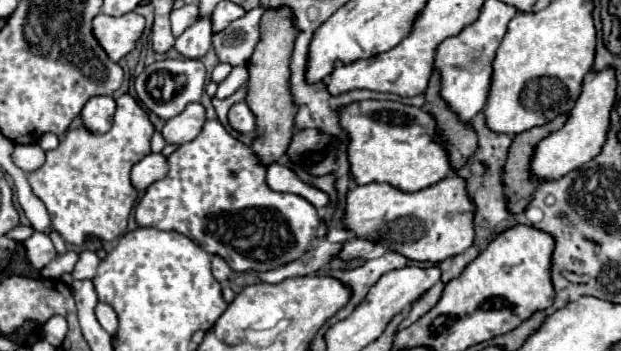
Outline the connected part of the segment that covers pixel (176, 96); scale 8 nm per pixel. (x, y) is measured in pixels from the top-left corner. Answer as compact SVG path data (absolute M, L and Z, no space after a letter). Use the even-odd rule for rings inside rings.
M164 59L156 61L136 77L136 95L144 109L160 115L164 121L176 117L178 113L184 111L184 107L192 101L200 101L204 93L204 81L206 81L206 69L204 63L198 59ZM174 77L178 77L174 81Z

